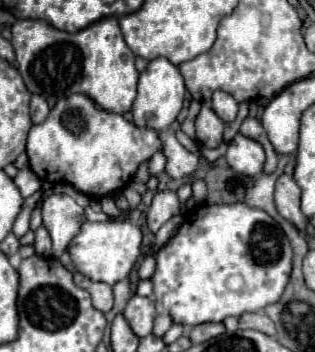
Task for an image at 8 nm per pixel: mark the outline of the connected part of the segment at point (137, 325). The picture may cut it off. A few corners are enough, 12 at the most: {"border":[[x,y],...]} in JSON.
{"border":[[132,296],[124,316],[136,336],[148,336],[156,306],[150,298]]}

